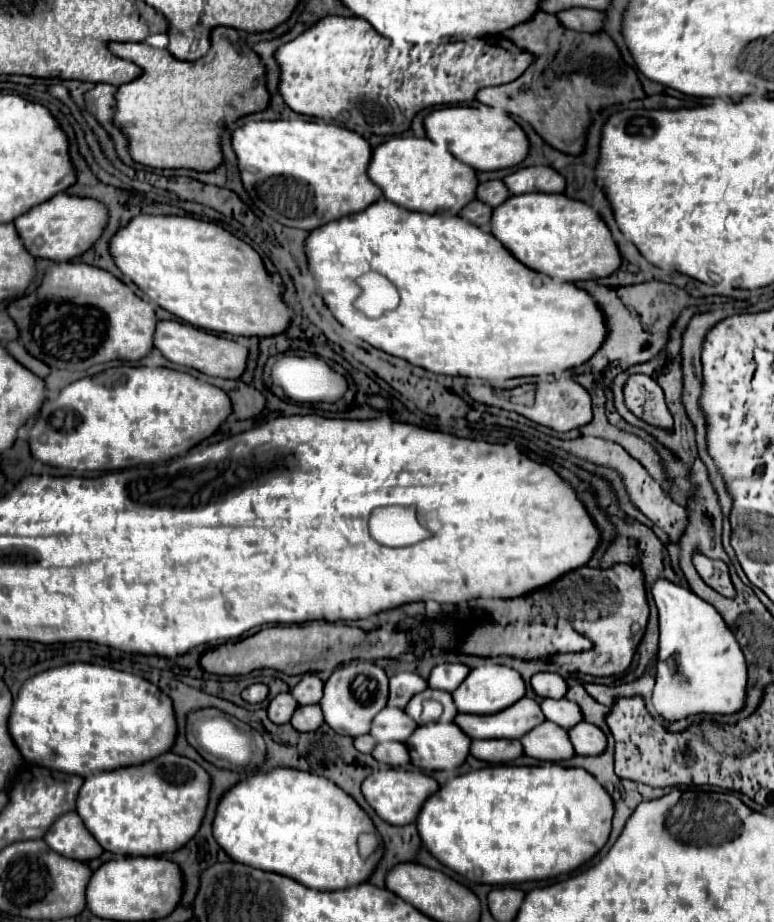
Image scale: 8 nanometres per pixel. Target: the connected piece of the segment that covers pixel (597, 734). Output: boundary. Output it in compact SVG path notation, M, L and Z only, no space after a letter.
M580 721L572 729L568 729L568 737L576 755L600 755L606 747L604 733L596 725L586 721Z

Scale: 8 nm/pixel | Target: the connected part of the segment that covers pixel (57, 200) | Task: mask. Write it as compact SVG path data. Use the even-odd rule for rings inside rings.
M58 193L56 197L44 201L42 205L32 207L30 211L14 219L14 227L26 251L32 257L50 261L70 261L82 255L100 237L104 223L106 223L106 209L102 203L94 199L72 197L66 193Z

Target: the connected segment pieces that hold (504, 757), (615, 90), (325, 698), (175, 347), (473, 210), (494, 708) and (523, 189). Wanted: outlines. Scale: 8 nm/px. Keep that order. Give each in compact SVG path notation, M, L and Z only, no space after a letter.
M474 739L470 745L470 755L486 763L508 763L522 755L522 745L518 739Z
M538 11L530 21L506 29L502 35L516 47L528 51L534 61L516 81L480 89L476 101L528 121L548 145L562 153L582 153L592 103L596 109L598 105L626 103L644 97L636 71L624 65L614 41L606 33L570 31L562 27L554 15Z
M356 661L356 663L344 663L340 665L330 679L324 685L324 695L320 699L320 707L324 713L324 723L328 723L338 735L350 735L358 737L370 731L370 723L374 715L384 709L388 701L388 677L386 673L366 661Z
M158 321L154 333L154 349L158 349L168 361L176 365L192 367L204 375L222 377L222 379L238 379L246 367L246 357L248 357L248 349L244 345L232 339L206 333L202 329L196 329L180 321Z
M470 201L462 211L460 211L460 217L462 219L468 219L470 223L478 225L478 227L488 227L490 223L490 213L492 213L492 207L488 207L486 203L482 201Z
M482 665L470 671L470 675L462 681L462 685L452 693L454 703L458 707L460 713L476 713L476 715L490 715L490 713L498 713L506 707L510 707L512 703L516 703L518 699L522 699L526 693L526 685L522 681L522 677L504 665Z
M524 167L502 179L512 195L520 193L562 193L564 177L550 167Z

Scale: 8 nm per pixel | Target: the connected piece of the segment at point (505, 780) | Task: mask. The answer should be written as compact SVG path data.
M556 763L538 767L494 765L460 777L450 777L424 801L416 817L416 829L424 847L442 865L464 875L472 883L506 885L540 881L574 871L574 867L594 857L608 841L612 813L614 805L610 795L584 769L560 767Z

